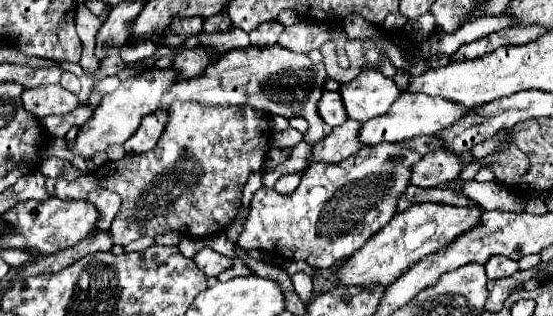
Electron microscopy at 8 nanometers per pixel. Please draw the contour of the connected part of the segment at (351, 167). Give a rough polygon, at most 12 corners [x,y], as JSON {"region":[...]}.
{"region":[[417,136],[259,188],[237,244],[317,270],[393,218]]}

